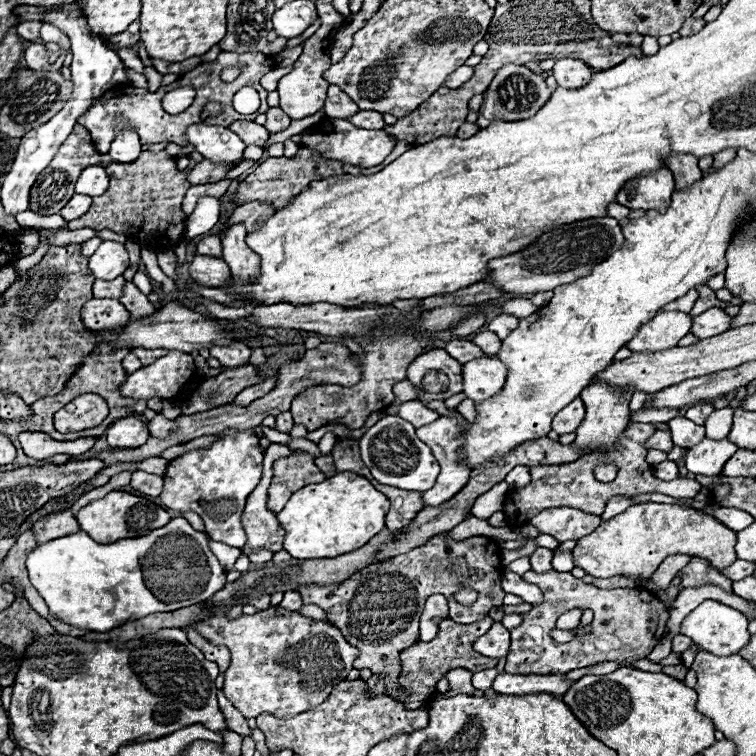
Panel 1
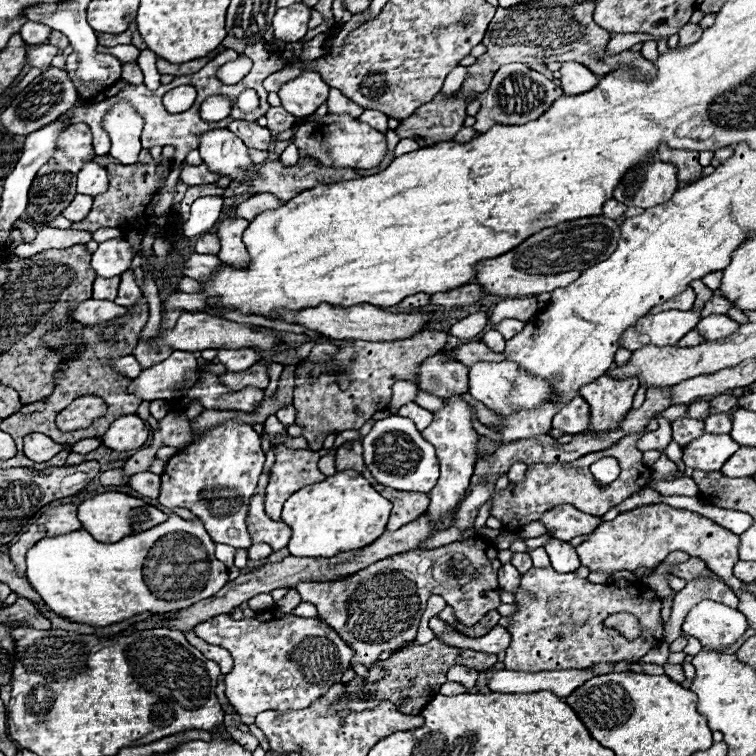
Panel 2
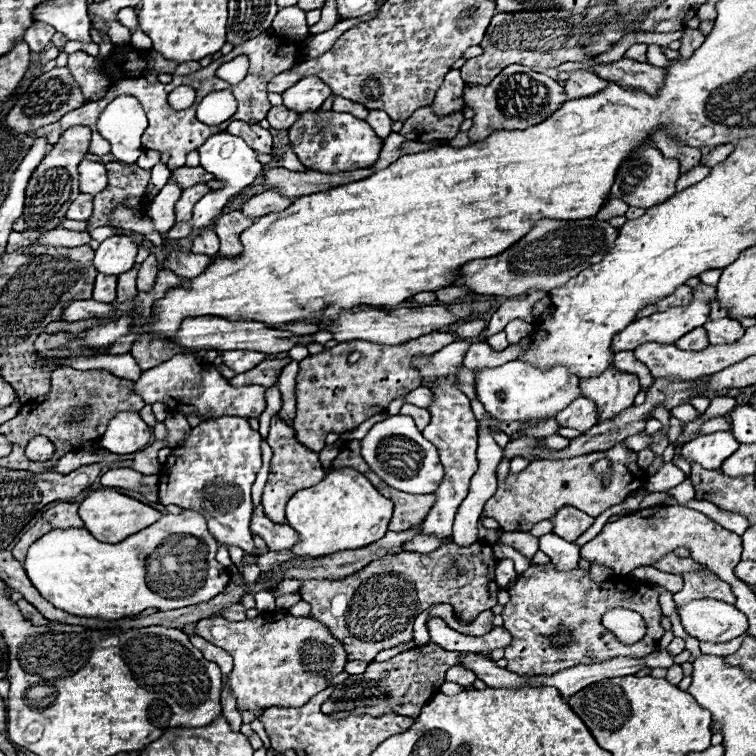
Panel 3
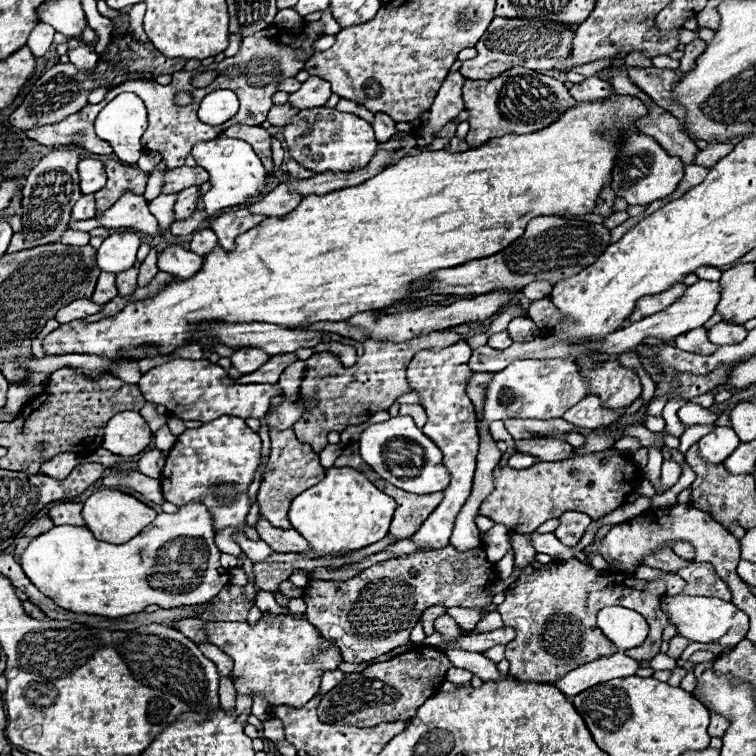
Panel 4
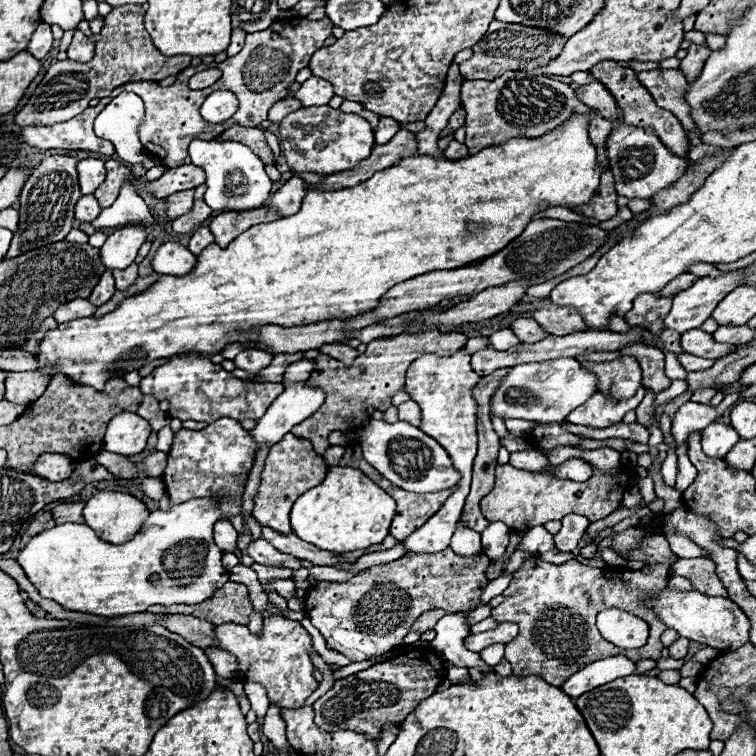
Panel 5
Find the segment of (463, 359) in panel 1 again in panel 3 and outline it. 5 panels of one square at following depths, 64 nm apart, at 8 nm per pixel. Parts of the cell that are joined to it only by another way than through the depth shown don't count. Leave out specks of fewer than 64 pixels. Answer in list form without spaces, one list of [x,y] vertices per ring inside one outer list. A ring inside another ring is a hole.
[[[472,344],[466,352],[464,366],[472,368],[472,370],[476,370],[476,368],[498,368],[500,364],[506,364],[508,360],[520,358],[520,352],[524,352],[524,348],[520,348],[518,344],[510,344],[502,352],[492,350],[488,344]]]

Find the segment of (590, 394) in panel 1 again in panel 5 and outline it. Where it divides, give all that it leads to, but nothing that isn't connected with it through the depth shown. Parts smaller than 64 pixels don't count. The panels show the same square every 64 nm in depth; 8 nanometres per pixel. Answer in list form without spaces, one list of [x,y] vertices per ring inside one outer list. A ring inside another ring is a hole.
[[[620,356],[612,362],[582,362],[598,376],[598,390],[616,398],[630,398],[642,386],[642,370],[634,356]]]

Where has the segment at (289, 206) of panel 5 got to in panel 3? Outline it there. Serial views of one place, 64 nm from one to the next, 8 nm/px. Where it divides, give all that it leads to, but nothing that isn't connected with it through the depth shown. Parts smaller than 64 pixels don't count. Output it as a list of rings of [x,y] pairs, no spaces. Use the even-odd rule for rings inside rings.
[[[266,190],[266,192],[250,198],[244,204],[242,212],[250,218],[258,218],[258,216],[264,216],[268,212],[282,212],[284,208],[288,208],[290,202],[292,202],[292,198],[286,198],[276,190]]]

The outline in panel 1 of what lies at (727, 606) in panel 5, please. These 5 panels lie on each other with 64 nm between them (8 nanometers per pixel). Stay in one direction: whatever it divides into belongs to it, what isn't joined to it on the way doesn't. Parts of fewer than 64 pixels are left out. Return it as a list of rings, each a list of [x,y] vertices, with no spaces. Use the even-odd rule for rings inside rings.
[[[704,600],[698,608],[694,608],[684,620],[682,620],[682,628],[680,632],[684,636],[690,636],[694,644],[698,644],[702,650],[706,652],[712,652],[712,654],[718,654],[718,656],[728,656],[728,654],[738,654],[740,648],[744,644],[748,644],[750,640],[750,634],[748,634],[748,618],[726,606],[726,604],[720,604],[716,600]]]

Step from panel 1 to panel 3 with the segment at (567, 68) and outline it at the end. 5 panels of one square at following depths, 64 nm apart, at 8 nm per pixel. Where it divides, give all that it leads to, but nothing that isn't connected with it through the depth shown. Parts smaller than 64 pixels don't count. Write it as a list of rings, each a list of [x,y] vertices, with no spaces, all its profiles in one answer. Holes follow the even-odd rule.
[[[570,72],[570,78],[566,80],[564,88],[570,98],[580,98],[580,96],[592,96],[596,92],[602,92],[606,86],[608,82],[592,72]]]

